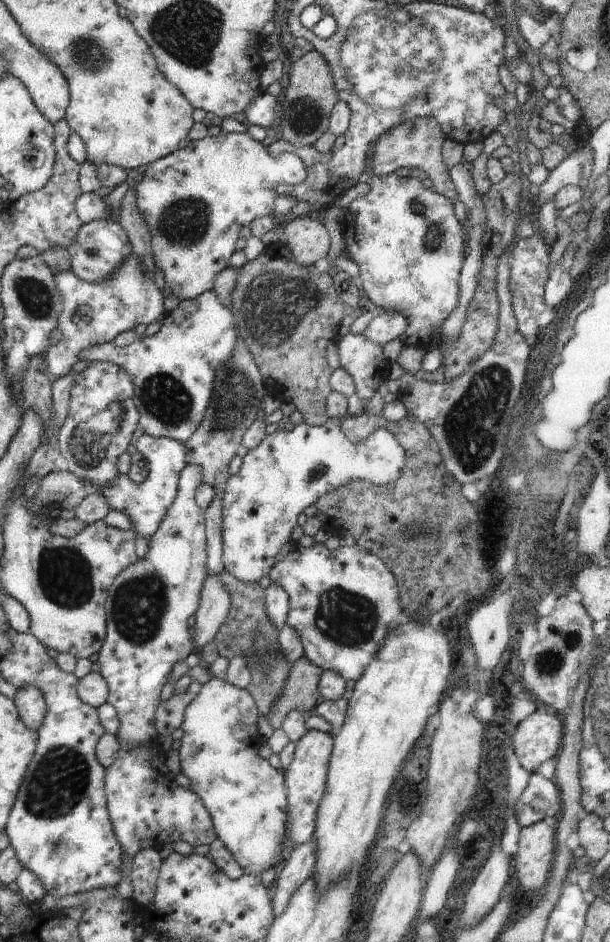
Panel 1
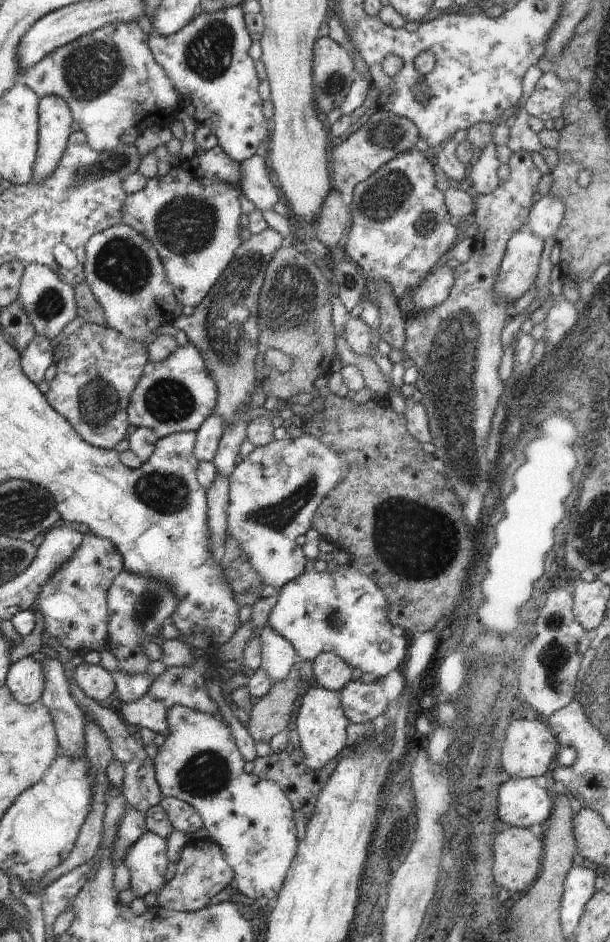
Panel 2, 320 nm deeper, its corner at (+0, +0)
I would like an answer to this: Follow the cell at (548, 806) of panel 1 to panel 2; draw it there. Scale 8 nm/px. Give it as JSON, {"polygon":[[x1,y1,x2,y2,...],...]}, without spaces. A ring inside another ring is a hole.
{"polygon":[[534,779,504,782,498,794,498,818,510,827,543,825,551,815,554,794,536,785]]}

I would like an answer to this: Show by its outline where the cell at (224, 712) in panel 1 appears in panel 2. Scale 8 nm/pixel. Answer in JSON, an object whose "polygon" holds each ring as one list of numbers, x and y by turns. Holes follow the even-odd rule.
{"polygon":[[174,705,168,709,167,723,168,736,153,758,156,782,163,796,176,797,196,809,203,822,202,833,220,846,226,862,233,870,231,884,236,890,255,901,264,896,275,902,300,841,297,838,297,824,292,818,295,810,290,800,275,782,259,779,244,771,245,761,236,747,228,722,220,714,207,715,182,705]]}

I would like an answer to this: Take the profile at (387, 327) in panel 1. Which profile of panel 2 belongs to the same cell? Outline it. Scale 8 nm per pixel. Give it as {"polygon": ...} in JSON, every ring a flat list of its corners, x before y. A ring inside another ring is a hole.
{"polygon":[[444,263,430,273,413,291,415,312,430,310,442,304,451,293,455,281,455,270]]}

